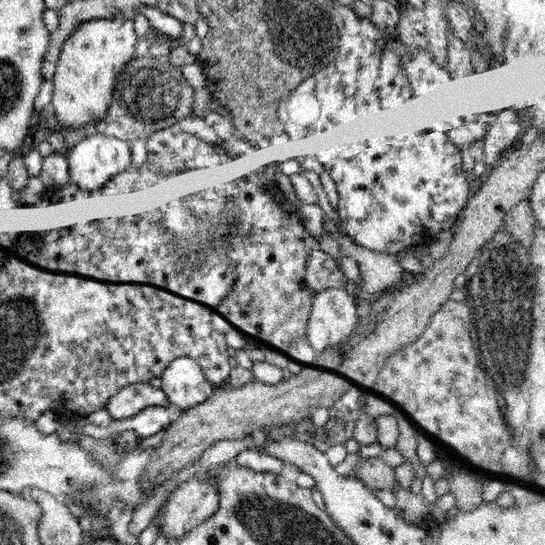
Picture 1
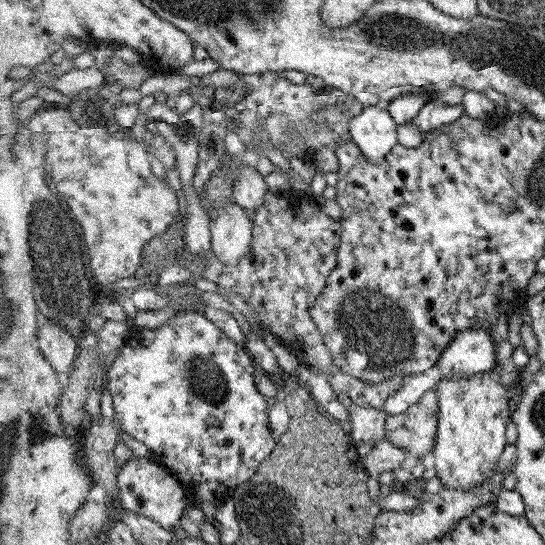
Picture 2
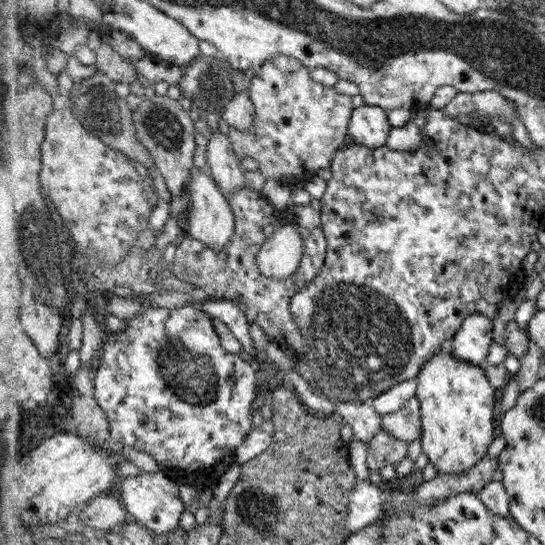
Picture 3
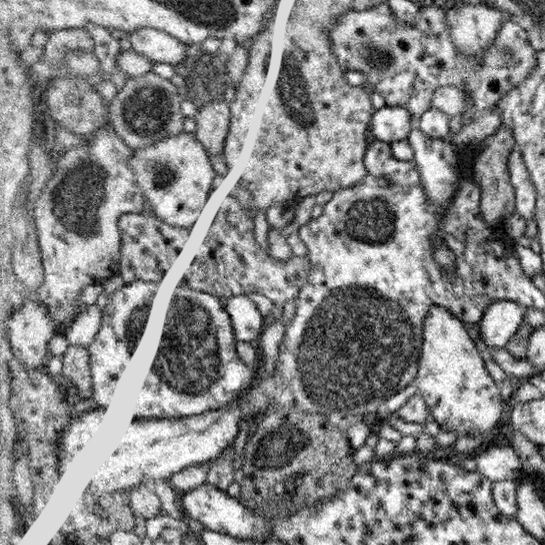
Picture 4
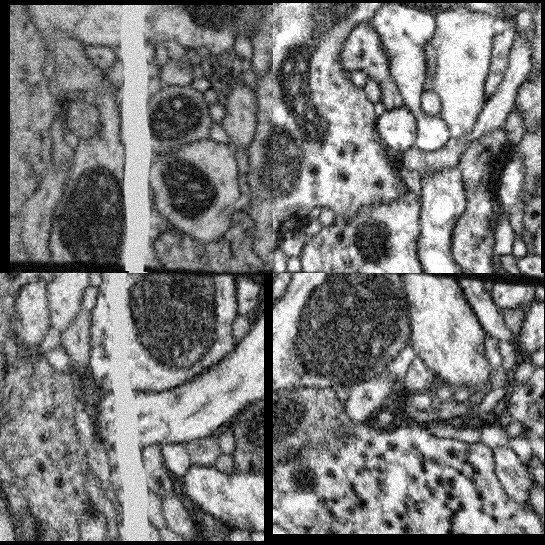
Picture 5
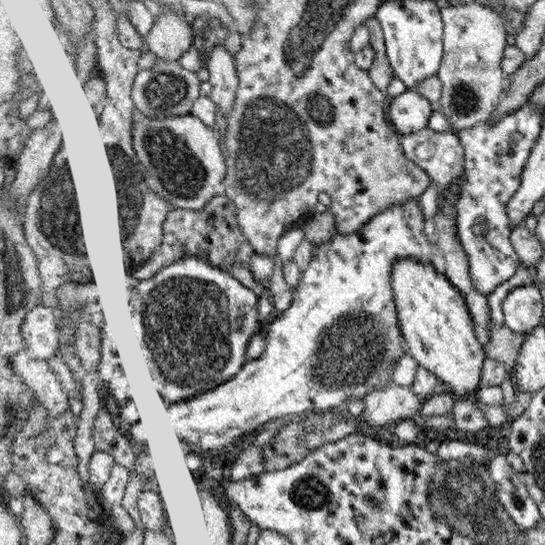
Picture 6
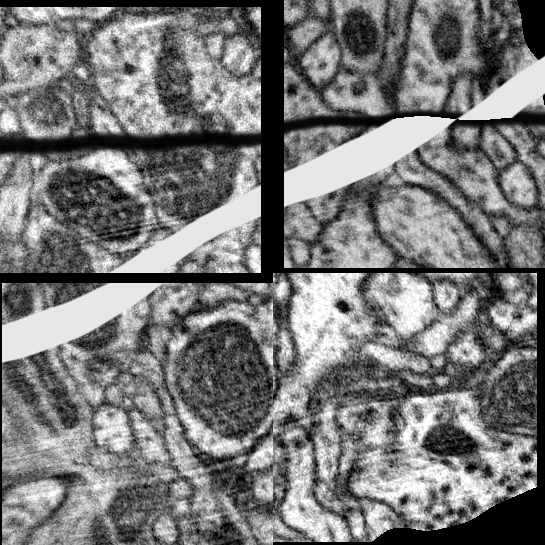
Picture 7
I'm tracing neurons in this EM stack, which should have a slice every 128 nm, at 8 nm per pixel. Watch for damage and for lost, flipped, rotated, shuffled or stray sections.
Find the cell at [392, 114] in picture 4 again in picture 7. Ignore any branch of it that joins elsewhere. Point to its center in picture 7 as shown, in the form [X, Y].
[322, 61]

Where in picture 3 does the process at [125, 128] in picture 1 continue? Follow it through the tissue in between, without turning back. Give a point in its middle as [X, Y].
[406, 425]

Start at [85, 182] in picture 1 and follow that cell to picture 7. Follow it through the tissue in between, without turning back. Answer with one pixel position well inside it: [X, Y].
[517, 182]

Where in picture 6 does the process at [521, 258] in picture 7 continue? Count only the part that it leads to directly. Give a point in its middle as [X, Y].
[504, 344]

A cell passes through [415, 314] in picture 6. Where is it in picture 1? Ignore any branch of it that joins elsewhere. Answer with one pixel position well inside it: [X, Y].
[88, 60]

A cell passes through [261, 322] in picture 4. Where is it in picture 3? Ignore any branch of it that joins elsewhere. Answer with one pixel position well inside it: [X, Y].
[230, 313]

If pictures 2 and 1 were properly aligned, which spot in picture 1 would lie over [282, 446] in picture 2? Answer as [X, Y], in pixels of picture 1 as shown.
[282, 102]

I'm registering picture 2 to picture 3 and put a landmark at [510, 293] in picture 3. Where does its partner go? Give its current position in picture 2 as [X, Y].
[521, 291]

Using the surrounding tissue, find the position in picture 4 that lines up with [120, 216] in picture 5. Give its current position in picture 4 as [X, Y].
[112, 195]

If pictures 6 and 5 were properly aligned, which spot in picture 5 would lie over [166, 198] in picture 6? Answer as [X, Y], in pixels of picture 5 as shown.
[173, 221]

